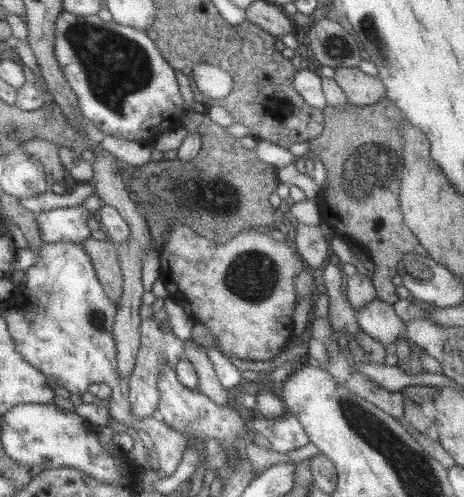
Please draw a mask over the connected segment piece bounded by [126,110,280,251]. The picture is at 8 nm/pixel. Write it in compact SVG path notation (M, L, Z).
M190 110L184 118L188 126L202 126L204 136L216 136L218 142L206 142L194 160L152 160L136 169L137 178L126 186L129 197L148 209L147 223L156 250L168 240L172 225L182 223L215 243L228 243L240 231L253 227L275 228L276 208L268 198L279 185L278 169L258 159L256 148L242 147L240 138L228 133L207 115Z

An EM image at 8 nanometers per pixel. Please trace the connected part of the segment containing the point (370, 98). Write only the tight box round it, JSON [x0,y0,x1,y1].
[334,67,388,105]

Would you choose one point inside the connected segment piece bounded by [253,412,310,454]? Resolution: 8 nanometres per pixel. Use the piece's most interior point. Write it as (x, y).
(286, 434)

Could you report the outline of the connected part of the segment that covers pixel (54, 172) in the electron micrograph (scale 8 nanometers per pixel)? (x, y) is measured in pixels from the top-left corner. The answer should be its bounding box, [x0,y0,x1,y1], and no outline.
[21,138,66,181]

